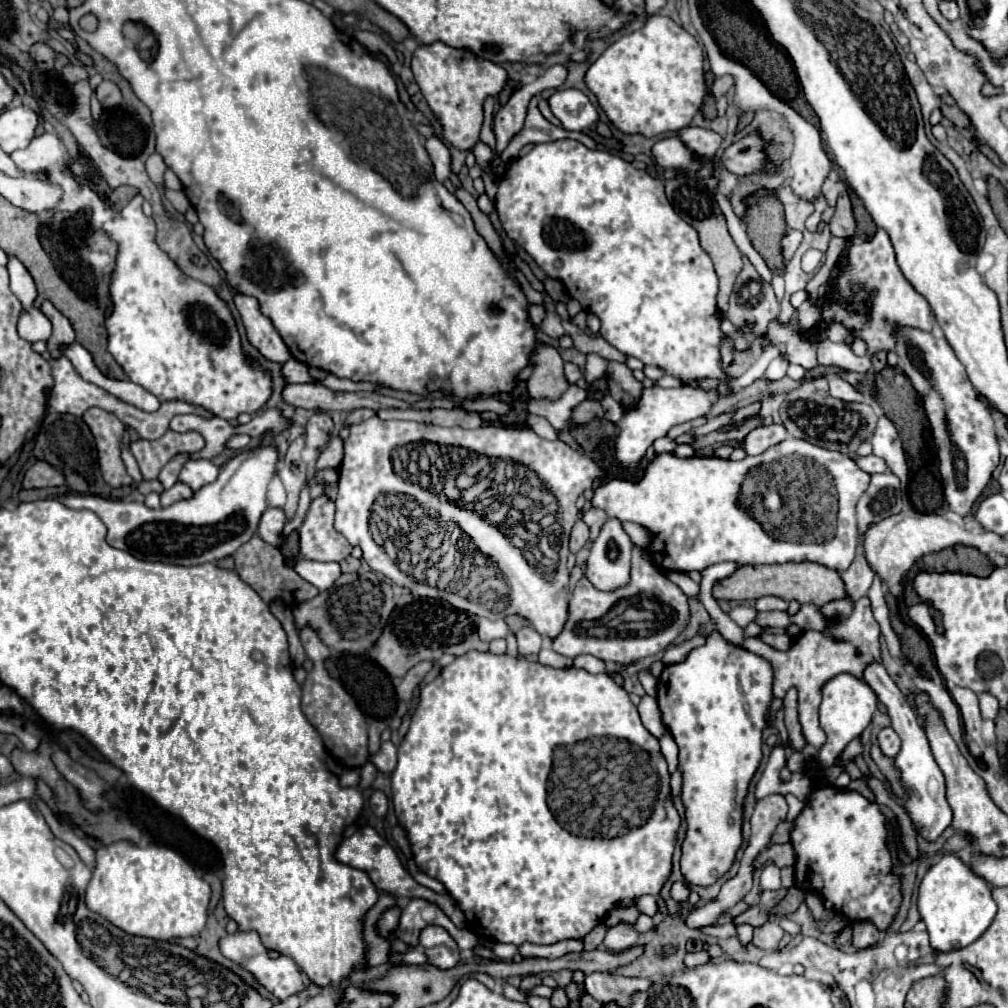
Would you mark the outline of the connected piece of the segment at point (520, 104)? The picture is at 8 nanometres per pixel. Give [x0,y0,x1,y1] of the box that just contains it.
[493,85,531,157]

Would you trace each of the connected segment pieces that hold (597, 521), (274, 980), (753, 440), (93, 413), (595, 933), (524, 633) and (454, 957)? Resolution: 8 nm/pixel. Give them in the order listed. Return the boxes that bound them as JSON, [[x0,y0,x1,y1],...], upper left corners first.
[[583,507,605,531],[219,931,305,1001],[743,425,789,455],[85,407,133,487],[583,923,607,951],[517,627,541,655],[419,927,461,969]]

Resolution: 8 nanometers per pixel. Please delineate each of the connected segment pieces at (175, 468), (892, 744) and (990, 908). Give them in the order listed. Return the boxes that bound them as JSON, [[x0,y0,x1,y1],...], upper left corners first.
[[159,453,189,489],[879,727,901,757],[917,853,997,953]]

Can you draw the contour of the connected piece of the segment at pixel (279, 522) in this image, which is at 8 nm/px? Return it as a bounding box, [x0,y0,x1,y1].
[259,509,285,547]

